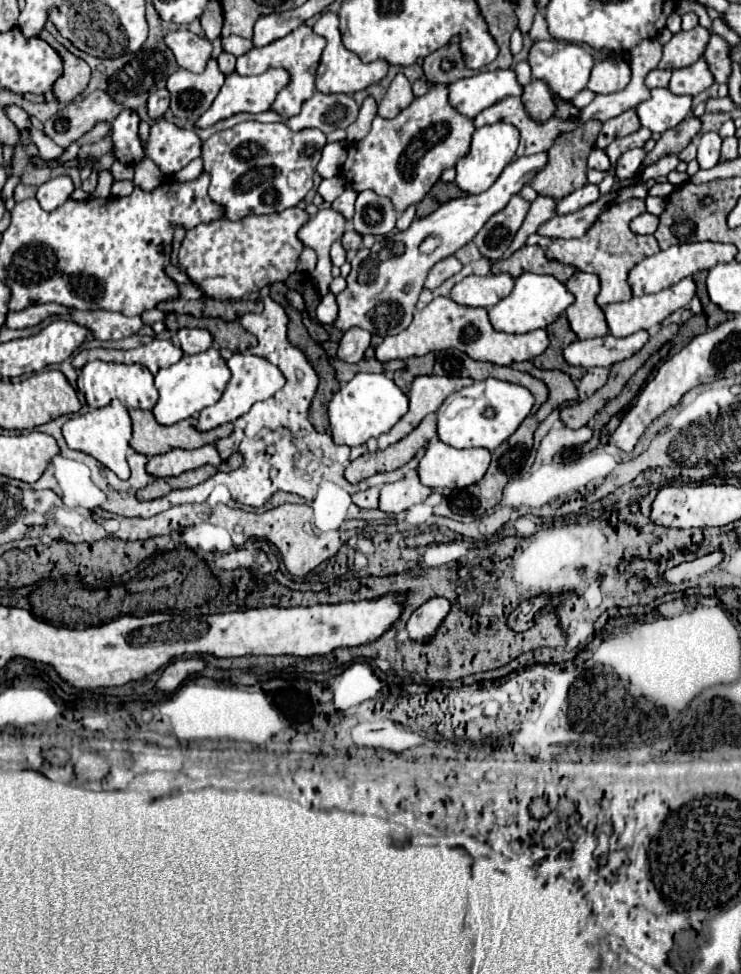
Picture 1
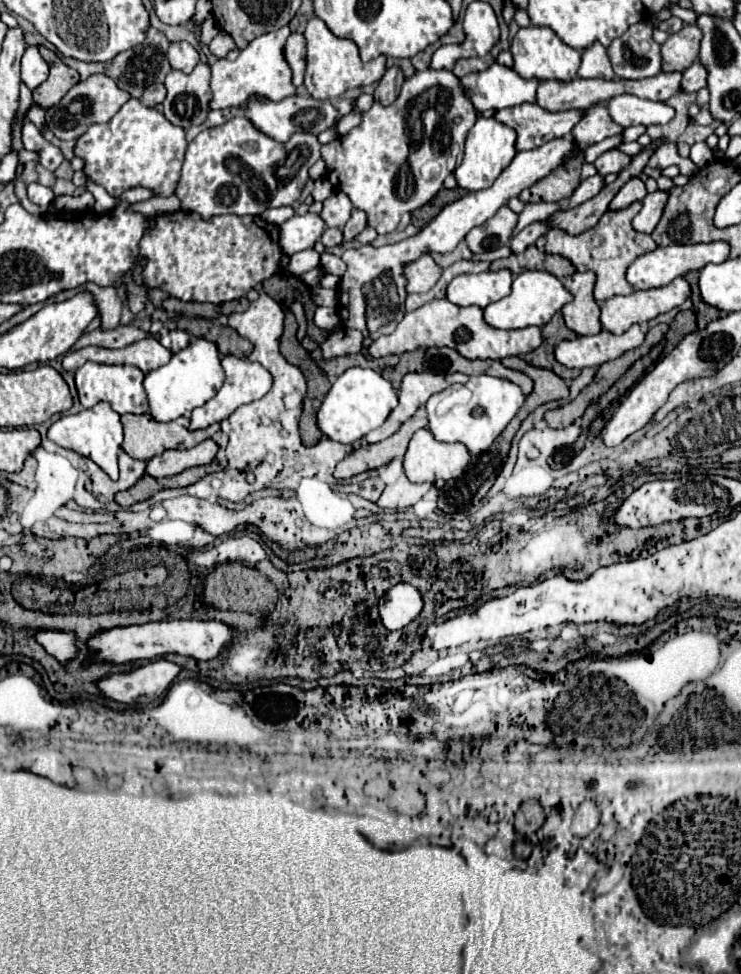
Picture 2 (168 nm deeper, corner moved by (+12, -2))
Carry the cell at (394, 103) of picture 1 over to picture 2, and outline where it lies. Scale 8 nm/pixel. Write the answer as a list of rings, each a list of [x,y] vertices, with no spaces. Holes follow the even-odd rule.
[[[389,67],[387,73],[383,75],[383,79],[379,81],[377,89],[375,89],[375,101],[383,103],[383,105],[393,103],[401,91],[403,81],[405,81],[403,71],[399,67]]]

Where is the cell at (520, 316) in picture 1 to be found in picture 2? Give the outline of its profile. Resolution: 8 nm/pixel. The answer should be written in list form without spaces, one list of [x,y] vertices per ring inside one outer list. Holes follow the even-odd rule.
[[[525,271],[515,277],[511,295],[485,307],[485,321],[497,329],[521,329],[521,327],[529,327],[529,325],[543,327],[571,299],[573,299],[573,295],[549,271]]]

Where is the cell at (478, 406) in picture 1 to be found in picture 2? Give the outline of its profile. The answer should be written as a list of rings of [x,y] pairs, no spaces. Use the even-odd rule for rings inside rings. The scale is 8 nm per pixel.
[[[471,375],[465,385],[457,383],[429,397],[427,401],[429,429],[437,441],[445,443],[459,441],[469,449],[471,455],[477,455],[497,439],[497,435],[521,409],[523,401],[525,395],[515,383],[491,375]]]

